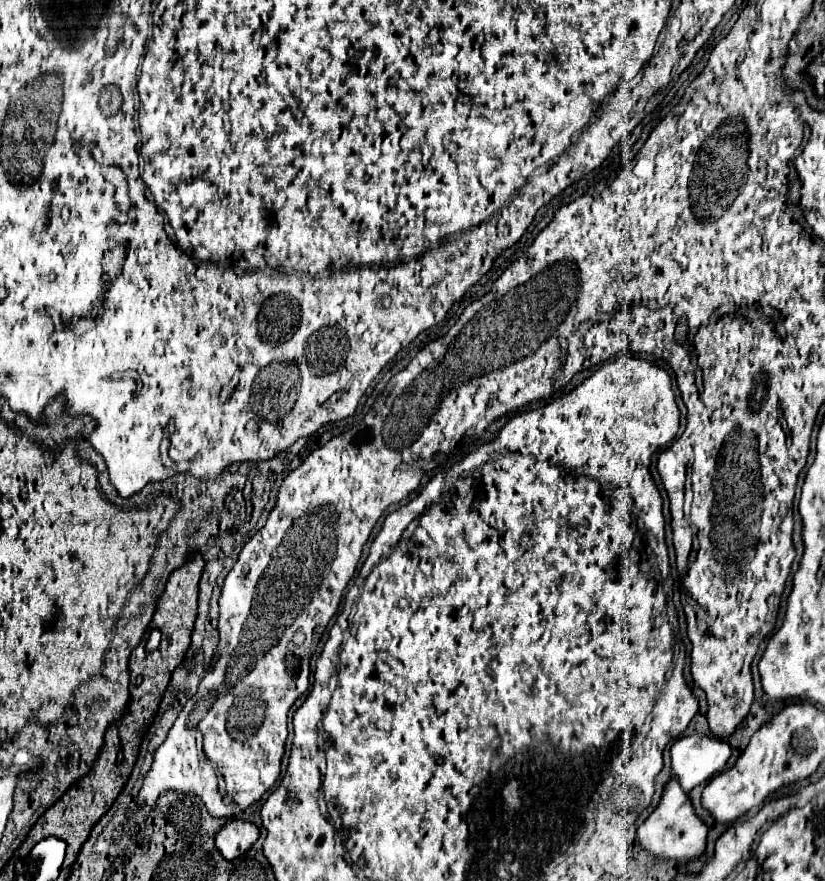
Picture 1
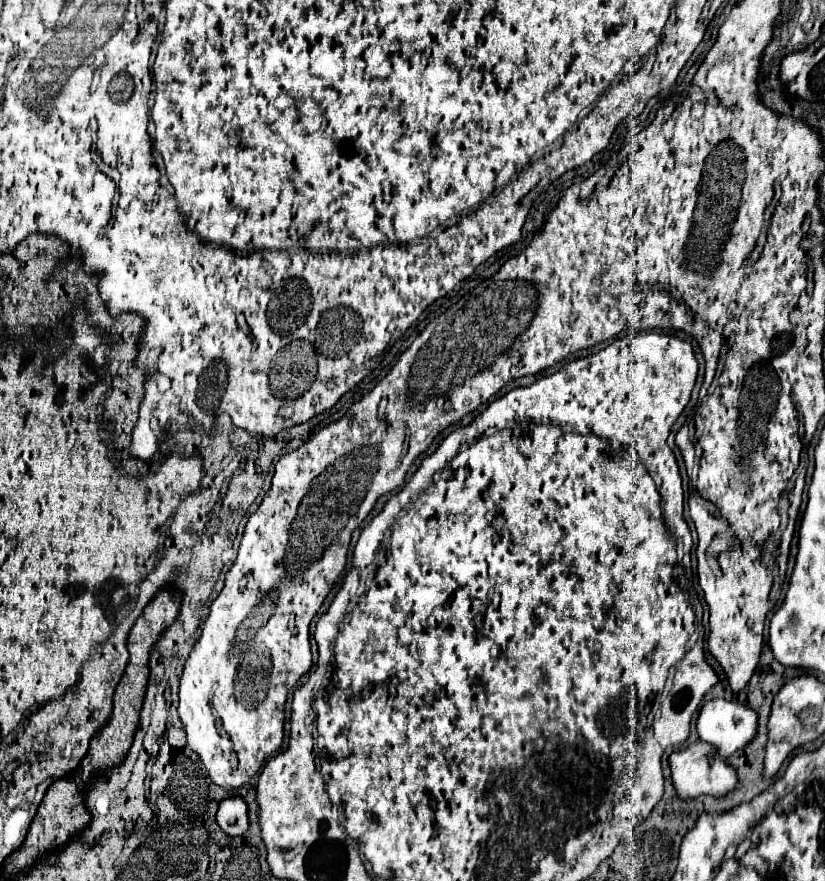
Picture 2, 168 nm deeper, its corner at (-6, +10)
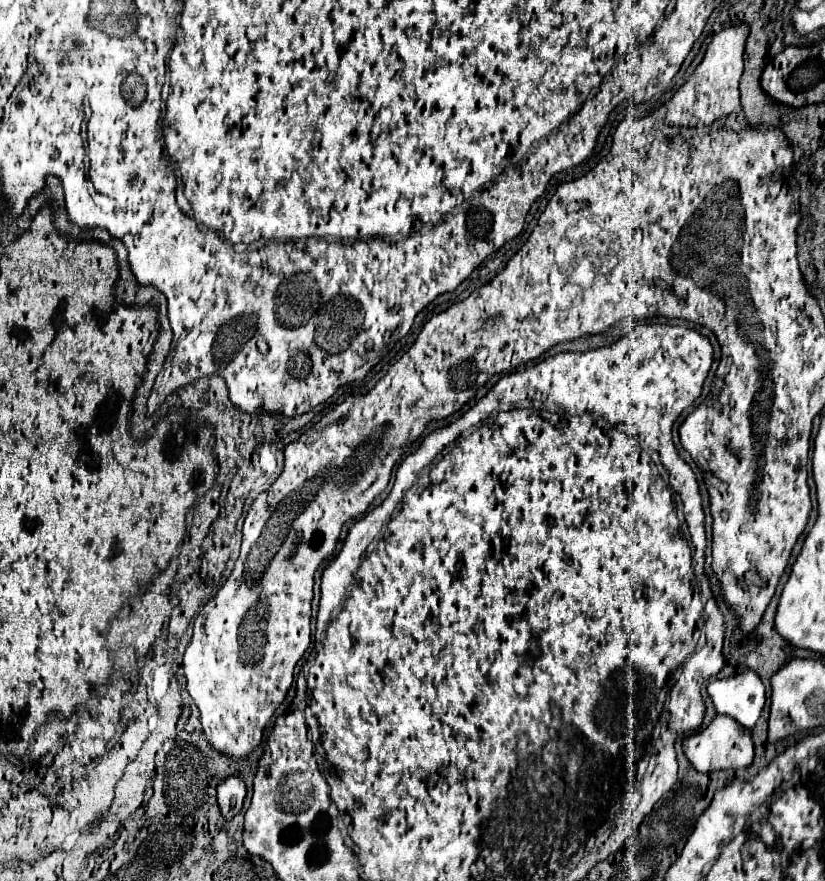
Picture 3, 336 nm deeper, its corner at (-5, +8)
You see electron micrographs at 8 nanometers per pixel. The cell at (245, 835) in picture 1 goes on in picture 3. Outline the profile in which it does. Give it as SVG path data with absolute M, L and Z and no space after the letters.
M238 775L226 777L216 787L216 799L224 819L232 819L236 813L240 813L244 805L244 797L246 797L246 787Z

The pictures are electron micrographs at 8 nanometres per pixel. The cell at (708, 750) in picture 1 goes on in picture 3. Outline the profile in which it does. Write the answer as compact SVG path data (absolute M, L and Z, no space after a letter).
M746 669L726 679L714 679L708 685L708 695L716 713L730 715L740 725L752 729L764 707L764 685L754 669Z

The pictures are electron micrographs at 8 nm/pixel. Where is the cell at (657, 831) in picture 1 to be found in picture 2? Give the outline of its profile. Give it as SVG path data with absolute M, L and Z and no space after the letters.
M695 741L683 751L671 753L669 755L669 771L671 771L671 781L675 787L675 797L679 801L691 801L701 795L721 799L725 793L729 793L737 785L737 775L735 769L725 765L725 759L721 757L709 757L709 749L701 745L701 741Z

